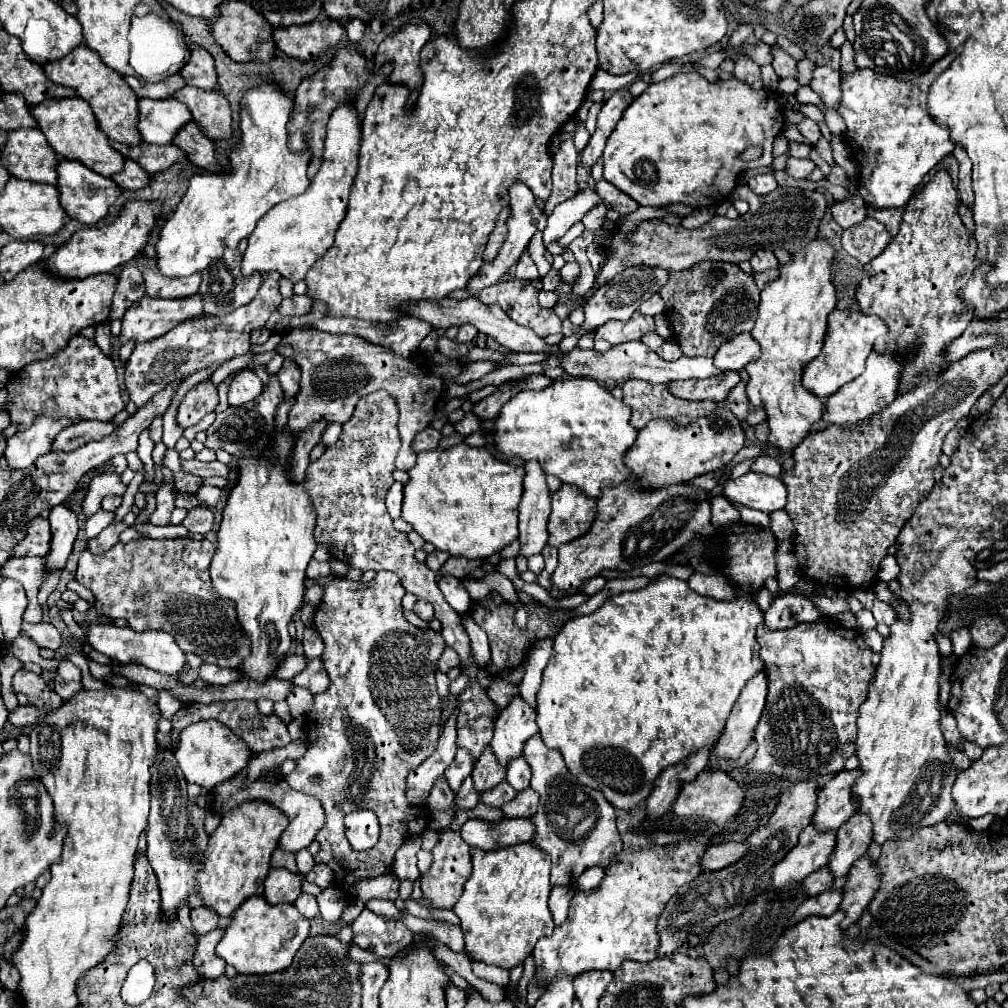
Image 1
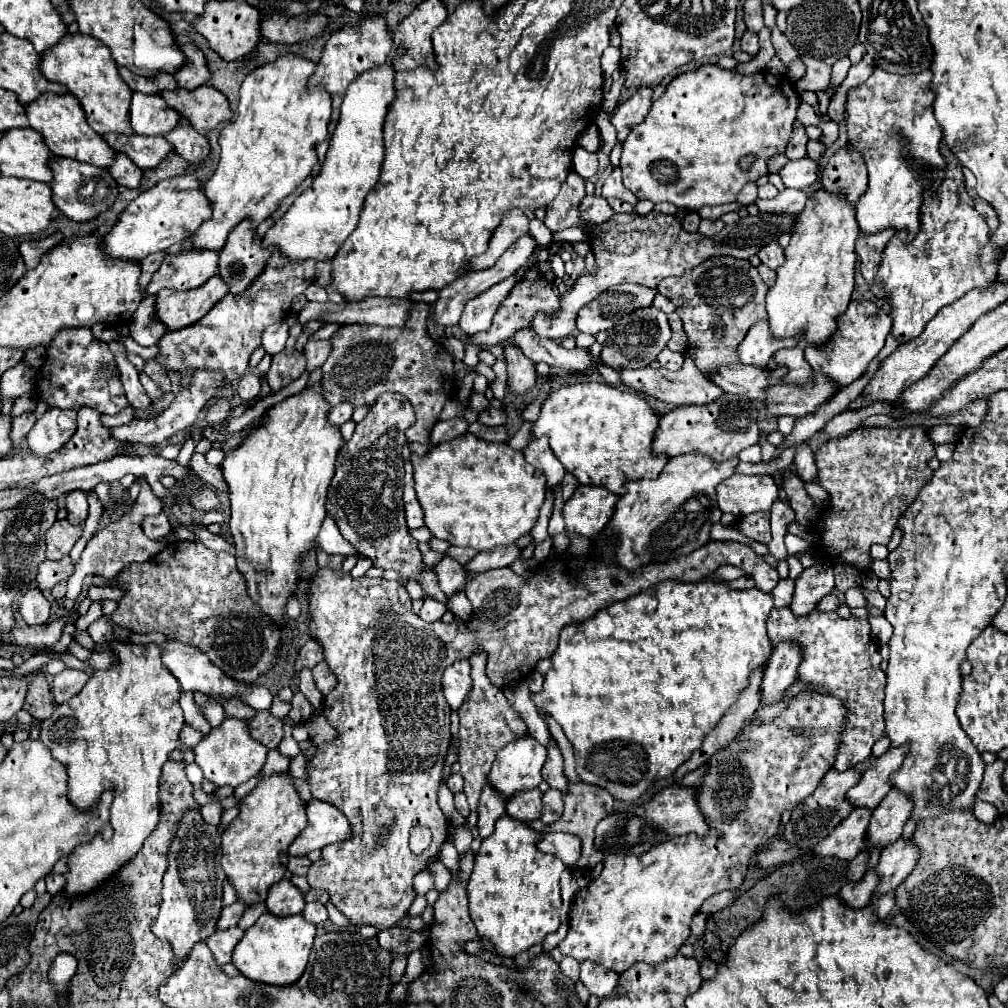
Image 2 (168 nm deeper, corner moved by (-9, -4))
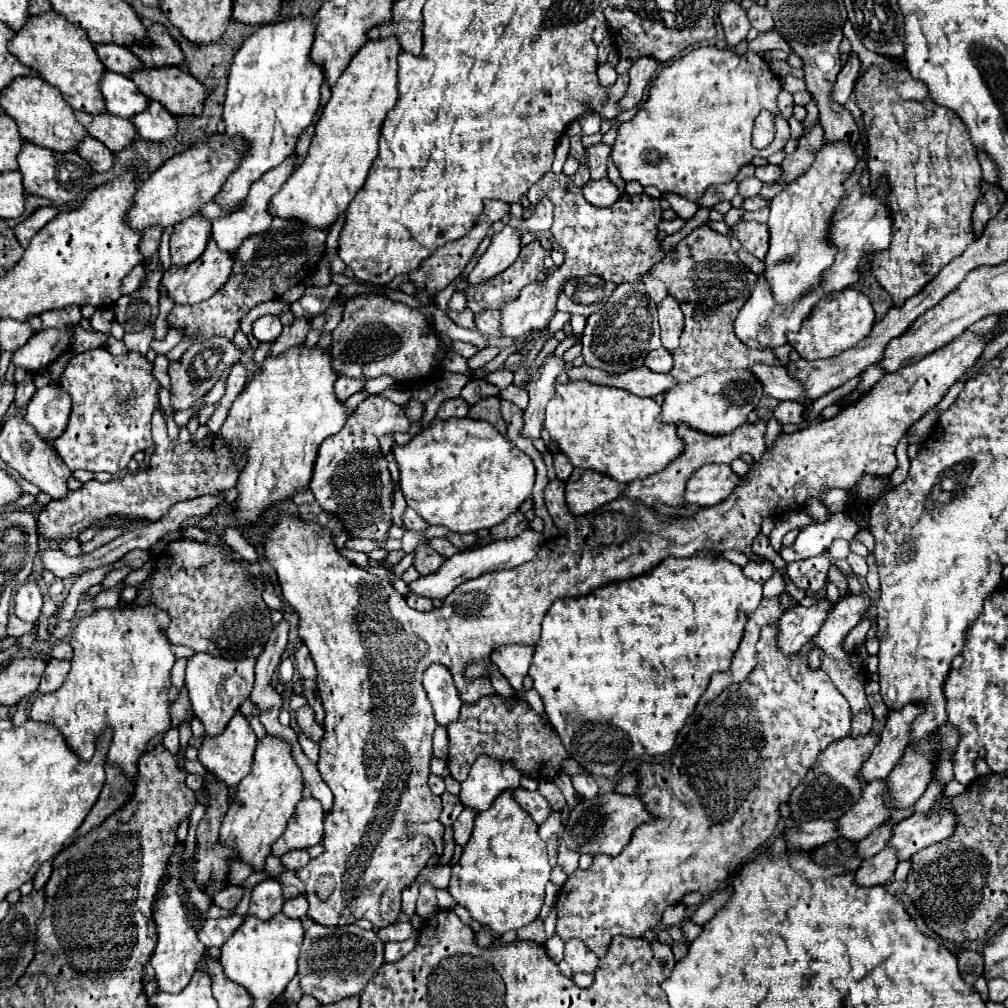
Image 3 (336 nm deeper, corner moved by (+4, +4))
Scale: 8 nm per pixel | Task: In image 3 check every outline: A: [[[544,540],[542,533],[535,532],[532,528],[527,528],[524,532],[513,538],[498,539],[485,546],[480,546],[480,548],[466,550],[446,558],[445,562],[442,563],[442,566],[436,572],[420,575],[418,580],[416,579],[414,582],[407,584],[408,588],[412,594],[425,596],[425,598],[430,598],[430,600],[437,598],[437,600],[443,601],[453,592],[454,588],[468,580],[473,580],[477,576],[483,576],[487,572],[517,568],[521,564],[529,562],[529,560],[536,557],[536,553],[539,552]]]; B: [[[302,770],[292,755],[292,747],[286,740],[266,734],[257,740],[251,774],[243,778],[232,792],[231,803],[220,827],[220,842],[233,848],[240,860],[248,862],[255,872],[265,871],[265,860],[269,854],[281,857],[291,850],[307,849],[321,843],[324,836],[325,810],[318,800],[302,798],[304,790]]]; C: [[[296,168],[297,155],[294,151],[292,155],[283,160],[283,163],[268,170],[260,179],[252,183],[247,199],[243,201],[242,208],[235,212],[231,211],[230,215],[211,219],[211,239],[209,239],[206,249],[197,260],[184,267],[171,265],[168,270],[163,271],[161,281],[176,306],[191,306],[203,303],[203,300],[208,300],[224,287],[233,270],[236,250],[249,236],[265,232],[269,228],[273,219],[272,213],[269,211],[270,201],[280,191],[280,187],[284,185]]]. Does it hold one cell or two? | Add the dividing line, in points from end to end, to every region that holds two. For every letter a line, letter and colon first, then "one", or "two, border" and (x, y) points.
A: one
B: two, border (303, 799), (295, 806), (283, 831), (271, 844), (271, 852)
C: two, border (211, 239), (218, 247), (233, 255)

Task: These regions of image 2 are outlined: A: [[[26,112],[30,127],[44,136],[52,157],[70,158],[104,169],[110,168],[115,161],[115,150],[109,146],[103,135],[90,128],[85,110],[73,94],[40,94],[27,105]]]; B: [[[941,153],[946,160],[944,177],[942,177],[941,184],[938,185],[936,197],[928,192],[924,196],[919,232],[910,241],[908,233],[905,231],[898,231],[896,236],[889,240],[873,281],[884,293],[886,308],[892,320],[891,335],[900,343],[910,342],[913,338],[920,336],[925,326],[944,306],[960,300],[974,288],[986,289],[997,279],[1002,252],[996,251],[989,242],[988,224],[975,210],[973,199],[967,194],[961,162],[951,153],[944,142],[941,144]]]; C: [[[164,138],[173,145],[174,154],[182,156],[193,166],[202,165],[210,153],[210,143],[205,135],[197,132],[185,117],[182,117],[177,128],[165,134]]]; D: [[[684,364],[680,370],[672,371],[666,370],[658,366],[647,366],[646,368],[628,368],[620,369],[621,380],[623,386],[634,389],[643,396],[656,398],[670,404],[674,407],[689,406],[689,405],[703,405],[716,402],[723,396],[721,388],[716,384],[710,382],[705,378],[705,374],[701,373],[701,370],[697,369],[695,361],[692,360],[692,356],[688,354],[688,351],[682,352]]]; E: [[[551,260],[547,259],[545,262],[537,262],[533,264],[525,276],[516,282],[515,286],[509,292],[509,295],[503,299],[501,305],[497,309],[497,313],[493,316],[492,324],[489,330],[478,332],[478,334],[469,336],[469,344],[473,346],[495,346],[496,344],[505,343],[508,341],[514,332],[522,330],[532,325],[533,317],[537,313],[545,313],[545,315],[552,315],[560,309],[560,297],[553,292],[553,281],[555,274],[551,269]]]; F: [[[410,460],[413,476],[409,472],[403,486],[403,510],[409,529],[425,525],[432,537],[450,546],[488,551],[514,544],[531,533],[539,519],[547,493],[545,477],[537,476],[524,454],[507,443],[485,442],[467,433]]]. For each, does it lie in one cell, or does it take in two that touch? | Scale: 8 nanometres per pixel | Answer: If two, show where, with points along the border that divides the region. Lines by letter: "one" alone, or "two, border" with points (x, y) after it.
A: one
B: one
C: one
D: one
E: one
F: two, border (413, 476), (413, 488), (416, 500), (423, 512), (424, 524)

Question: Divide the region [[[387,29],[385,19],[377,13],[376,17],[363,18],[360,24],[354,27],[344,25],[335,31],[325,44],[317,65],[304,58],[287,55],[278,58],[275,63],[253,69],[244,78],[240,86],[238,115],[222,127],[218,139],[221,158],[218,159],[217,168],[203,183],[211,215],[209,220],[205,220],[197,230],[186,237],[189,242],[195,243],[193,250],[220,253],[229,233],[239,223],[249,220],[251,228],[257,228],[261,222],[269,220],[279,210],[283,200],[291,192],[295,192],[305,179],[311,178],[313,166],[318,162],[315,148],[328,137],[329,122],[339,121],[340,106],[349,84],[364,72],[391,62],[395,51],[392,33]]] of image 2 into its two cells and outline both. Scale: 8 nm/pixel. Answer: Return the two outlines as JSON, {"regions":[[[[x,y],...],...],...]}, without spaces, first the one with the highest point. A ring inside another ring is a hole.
{"regions":[[[[377,13],[376,17],[363,18],[360,24],[354,27],[344,25],[329,37],[324,46],[321,60],[315,66],[313,75],[309,79],[309,87],[322,87],[331,97],[332,114],[330,121],[339,121],[342,100],[353,80],[368,70],[391,62],[392,54],[395,51],[392,33],[387,29],[385,19]]],[[[287,55],[278,58],[275,63],[253,69],[240,86],[238,115],[224,125],[219,134],[218,144],[221,146],[217,168],[204,181],[203,189],[209,199],[211,215],[209,220],[201,223],[197,230],[189,233],[186,239],[195,243],[193,250],[207,250],[220,253],[225,246],[229,233],[239,223],[249,220],[255,229],[269,220],[281,203],[291,192],[295,192],[305,179],[311,178],[313,166],[317,164],[318,144],[328,137],[327,125],[332,114],[332,101],[322,87],[309,87],[309,79],[313,75],[315,64],[304,58]]]]}

